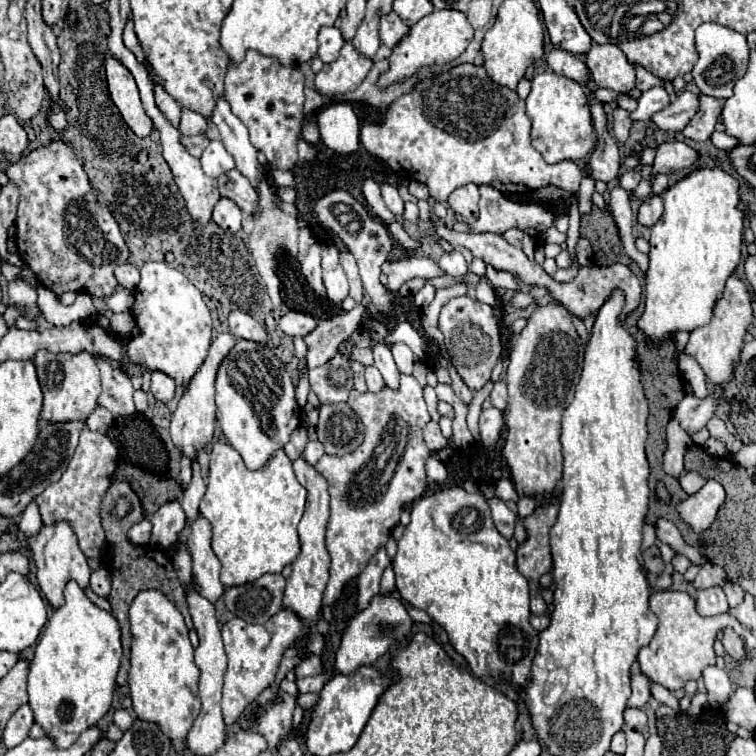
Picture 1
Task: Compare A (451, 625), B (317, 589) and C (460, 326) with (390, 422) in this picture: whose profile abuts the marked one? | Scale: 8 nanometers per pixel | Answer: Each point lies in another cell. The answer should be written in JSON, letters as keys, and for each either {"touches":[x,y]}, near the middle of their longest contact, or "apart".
{"A":{"touches":[418,498]},"B":{"touches":[325,531]},"C":"apart"}

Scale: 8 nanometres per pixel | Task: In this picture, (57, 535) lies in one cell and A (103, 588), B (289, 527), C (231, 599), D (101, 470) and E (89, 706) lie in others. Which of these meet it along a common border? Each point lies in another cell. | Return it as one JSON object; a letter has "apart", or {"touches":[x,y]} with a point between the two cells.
{"A":{"touches":[90,578]},"B":"apart","C":"apart","D":{"touches":[73,534]},"E":{"touches":[63,591]}}

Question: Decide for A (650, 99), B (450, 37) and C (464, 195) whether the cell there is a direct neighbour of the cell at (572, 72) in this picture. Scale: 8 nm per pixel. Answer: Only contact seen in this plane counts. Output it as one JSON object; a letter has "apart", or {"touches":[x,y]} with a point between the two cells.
{"A":"apart","B":"apart","C":"apart"}

